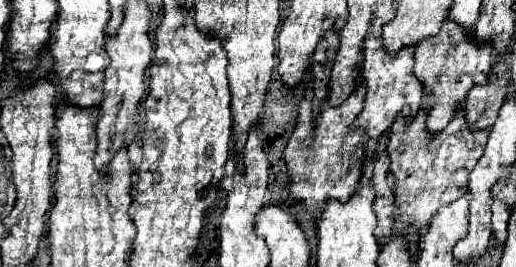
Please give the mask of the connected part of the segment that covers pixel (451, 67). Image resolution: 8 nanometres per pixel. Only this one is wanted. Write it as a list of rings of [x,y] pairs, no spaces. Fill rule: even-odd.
[[[446,17],[438,35],[418,43],[414,59],[416,59],[414,73],[424,83],[426,91],[436,97],[436,103],[432,105],[428,113],[428,129],[436,133],[448,125],[448,121],[454,115],[456,105],[466,99],[470,87],[474,83],[484,83],[484,77],[488,75],[492,67],[494,47],[492,43],[478,43],[474,35],[466,33],[456,21]]]

